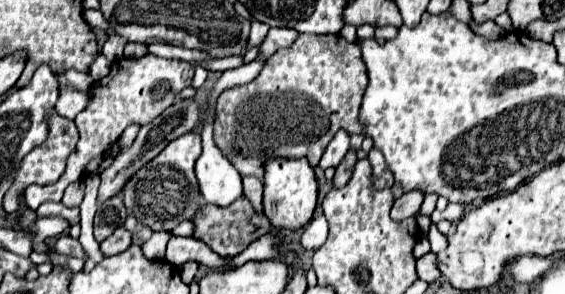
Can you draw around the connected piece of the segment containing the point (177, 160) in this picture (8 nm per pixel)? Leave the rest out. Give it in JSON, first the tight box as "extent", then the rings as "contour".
{"extent":[119,132,201,232],"contour":[[[197,132],[183,134],[173,142],[169,142],[159,156],[147,162],[147,166],[139,168],[135,172],[135,178],[131,178],[127,186],[123,186],[119,194],[125,202],[125,208],[133,212],[139,222],[143,222],[155,232],[157,230],[171,232],[179,222],[191,220],[197,214],[201,200],[199,184],[193,170],[199,154],[201,154],[201,136]]]}

